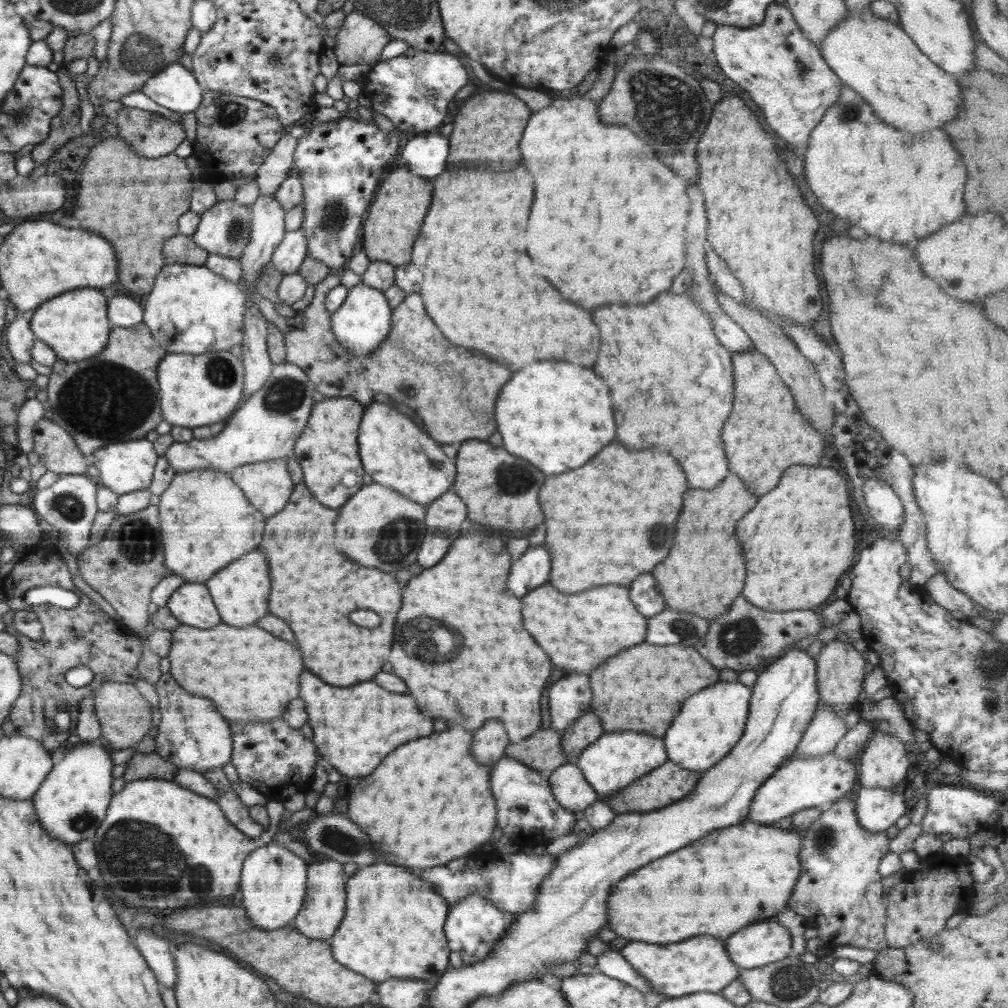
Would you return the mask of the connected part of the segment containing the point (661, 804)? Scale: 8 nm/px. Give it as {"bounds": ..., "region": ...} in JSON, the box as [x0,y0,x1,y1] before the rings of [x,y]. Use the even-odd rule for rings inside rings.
{"bounds":[600,762,702,816],"region":[[[666,762],[666,764],[662,764],[660,768],[655,768],[642,778],[635,780],[622,791],[619,790],[616,794],[600,798],[600,801],[603,803],[607,802],[618,816],[628,813],[647,813],[655,811],[670,806],[676,801],[688,796],[694,790],[696,784],[698,784],[701,775],[702,773],[698,771],[684,770],[684,768],[680,768],[678,764],[674,764],[674,762]]]}

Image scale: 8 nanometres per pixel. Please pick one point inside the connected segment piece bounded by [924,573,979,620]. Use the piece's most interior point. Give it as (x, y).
(951, 599)

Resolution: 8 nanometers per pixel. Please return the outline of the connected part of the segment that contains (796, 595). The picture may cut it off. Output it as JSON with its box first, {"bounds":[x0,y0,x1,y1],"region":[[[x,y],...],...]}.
{"bounds":[736,465,856,611],"region":[[[835,465],[790,466],[778,486],[762,496],[736,528],[746,558],[746,586],[742,596],[750,605],[772,611],[819,609],[832,599],[840,576],[850,568],[856,554],[854,520],[850,510],[850,494],[844,477],[838,476]]]}

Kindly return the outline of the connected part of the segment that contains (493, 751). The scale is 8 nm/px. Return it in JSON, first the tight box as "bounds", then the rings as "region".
{"bounds":[472,720,510,764],"region":[[[490,720],[474,734],[472,740],[474,760],[480,764],[496,762],[504,756],[505,748],[510,743],[504,724]]]}

